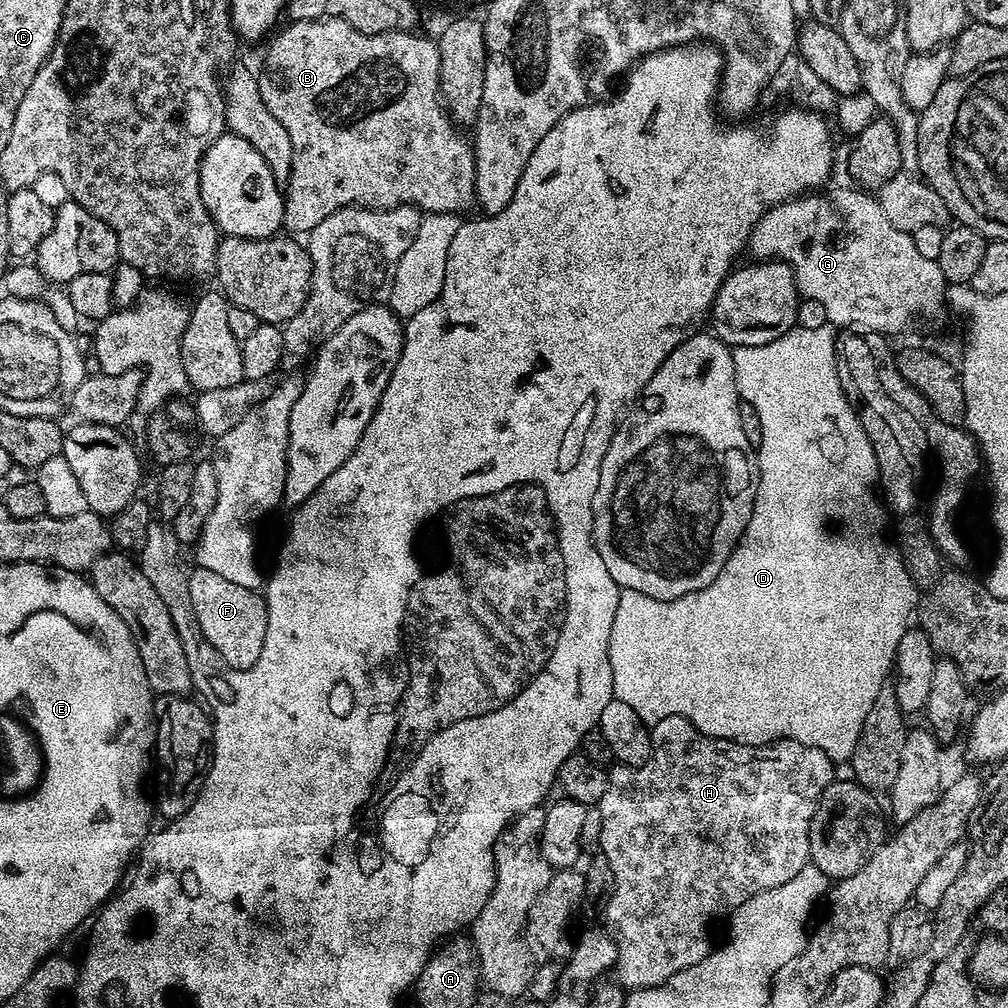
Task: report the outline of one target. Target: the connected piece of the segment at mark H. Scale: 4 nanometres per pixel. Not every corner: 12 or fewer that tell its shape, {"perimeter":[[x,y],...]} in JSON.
{"perimeter":[[685,716],[608,773],[621,988],[810,863],[834,780],[793,740]]}

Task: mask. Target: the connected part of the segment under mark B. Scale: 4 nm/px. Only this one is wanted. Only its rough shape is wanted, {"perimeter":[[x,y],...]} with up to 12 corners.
{"perimeter":[[293,20],[259,73],[283,227],[464,214],[476,150],[440,46]]}

